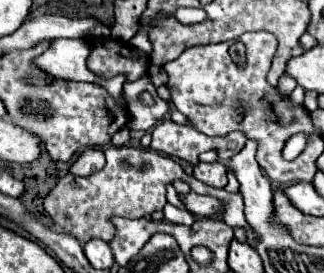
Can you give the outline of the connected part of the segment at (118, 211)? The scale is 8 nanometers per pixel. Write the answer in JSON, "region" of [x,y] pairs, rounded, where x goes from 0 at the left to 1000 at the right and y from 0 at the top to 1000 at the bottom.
{"region":[[[340,535],[327,557],[327,608],[309,630],[290,630],[278,645],[228,645],[204,637],[179,659],[179,674],[154,696],[154,711],[136,725],[136,769],[154,784],[154,799],[191,828],[210,857],[228,872],[272,886],[284,872],[315,872],[340,886],[352,872],[352,828],[340,821],[340,791],[377,791],[377,799],[444,799],[481,769],[500,769],[512,747],[512,674],[568,652],[599,703],[611,711],[648,711],[691,747],[688,806],[716,835],[753,835],[759,842],[759,886],[772,901],[790,901],[790,857],[765,828],[753,784],[753,740],[741,707],[707,707],[698,696],[654,689],[599,645],[568,637],[549,593],[537,593],[525,571],[500,571],[463,542],[414,542],[414,535]]]}

